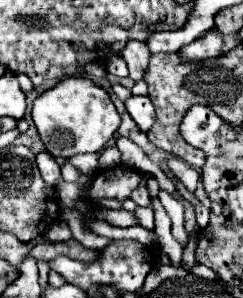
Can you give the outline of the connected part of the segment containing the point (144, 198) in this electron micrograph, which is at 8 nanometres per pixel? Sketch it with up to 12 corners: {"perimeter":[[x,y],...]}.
{"perimeter":[[139,170],[141,184],[131,194],[137,206],[149,206],[151,194],[147,190],[147,180],[151,174]]}

